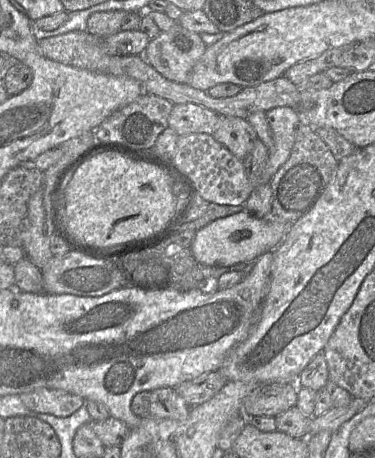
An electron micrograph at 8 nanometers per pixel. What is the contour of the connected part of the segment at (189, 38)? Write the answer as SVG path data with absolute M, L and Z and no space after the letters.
M178 23L169 32L160 32L143 53L145 60L166 79L188 84L193 68L206 50L200 34Z

